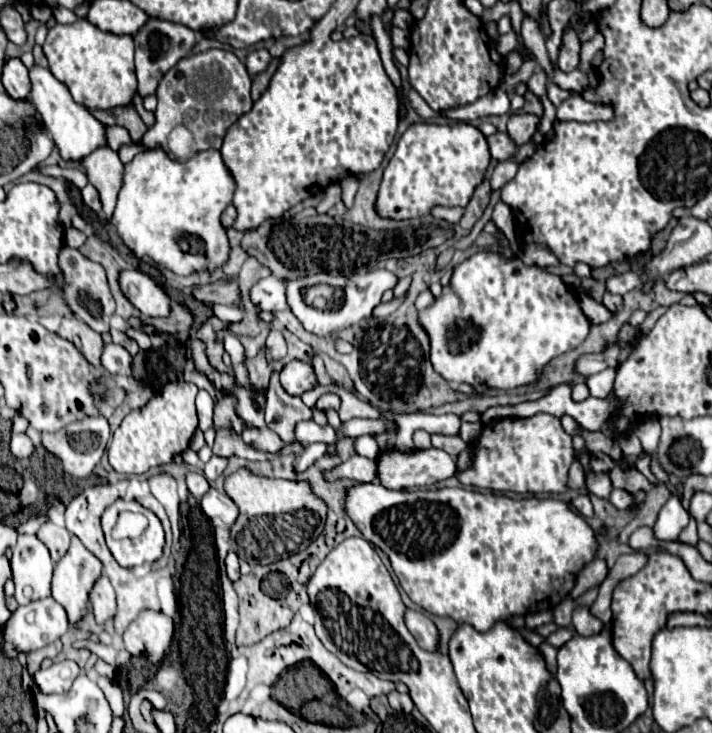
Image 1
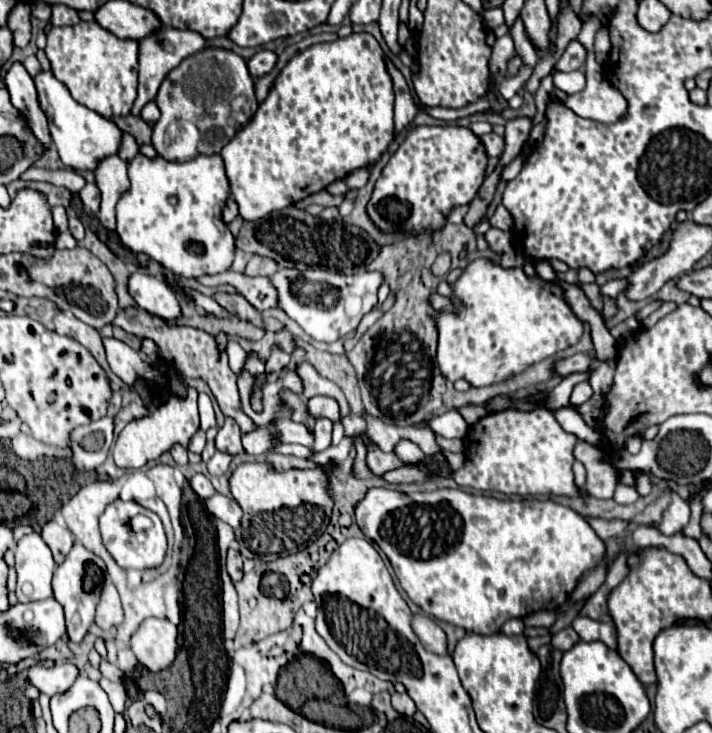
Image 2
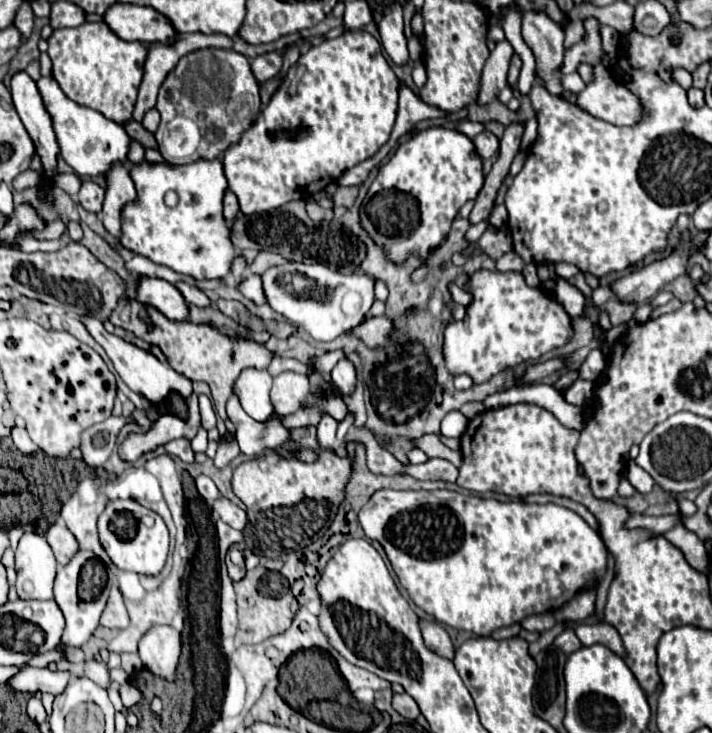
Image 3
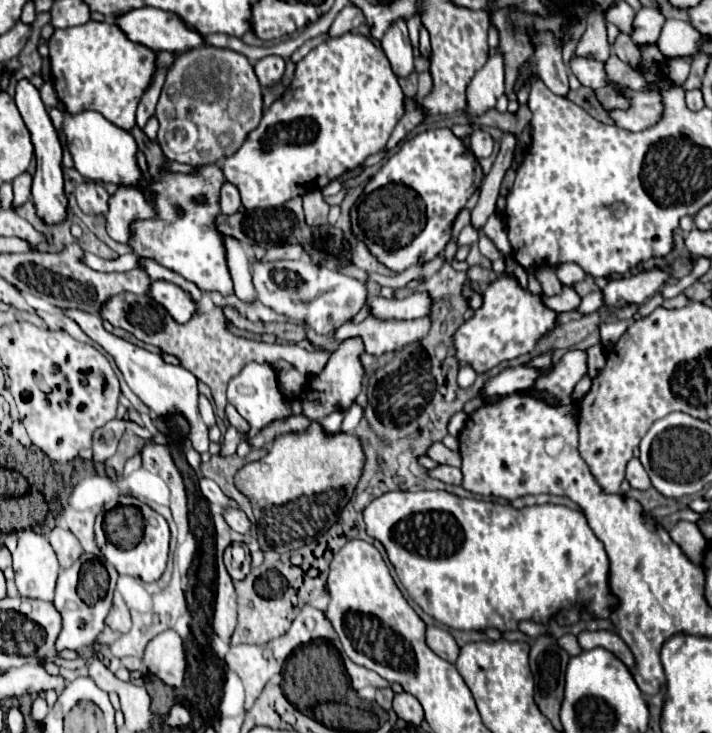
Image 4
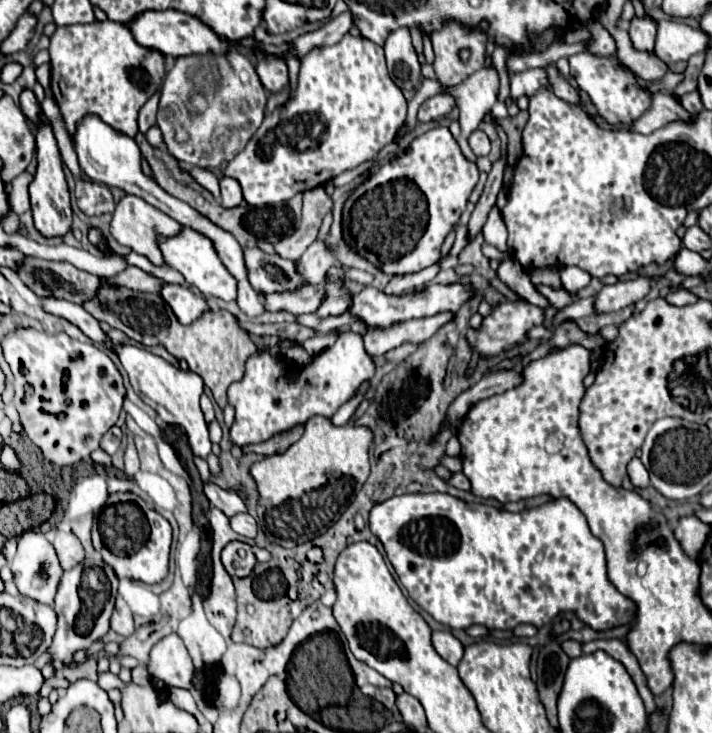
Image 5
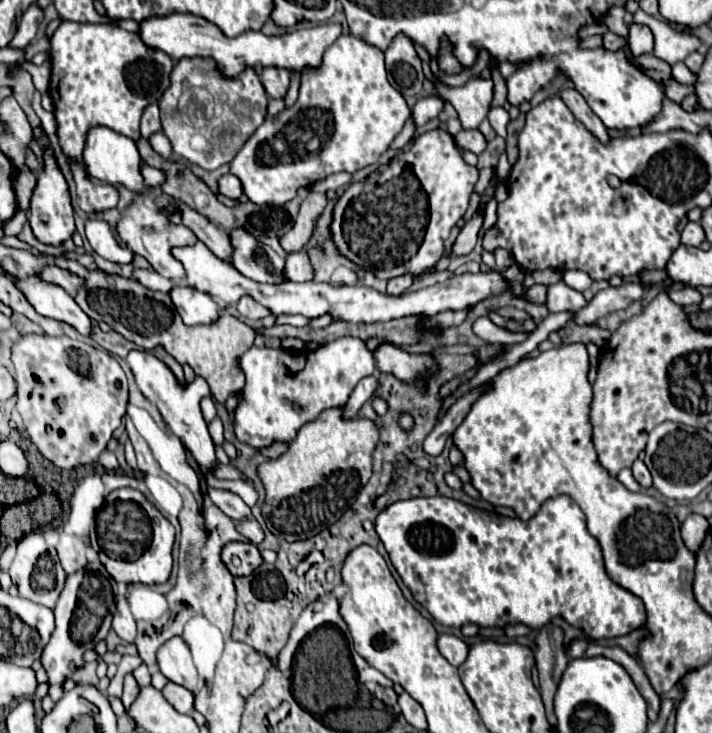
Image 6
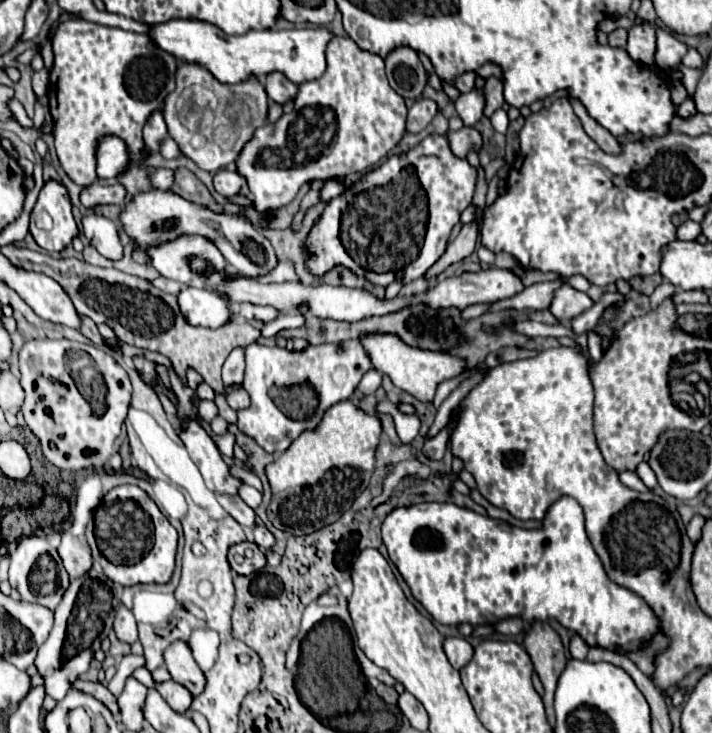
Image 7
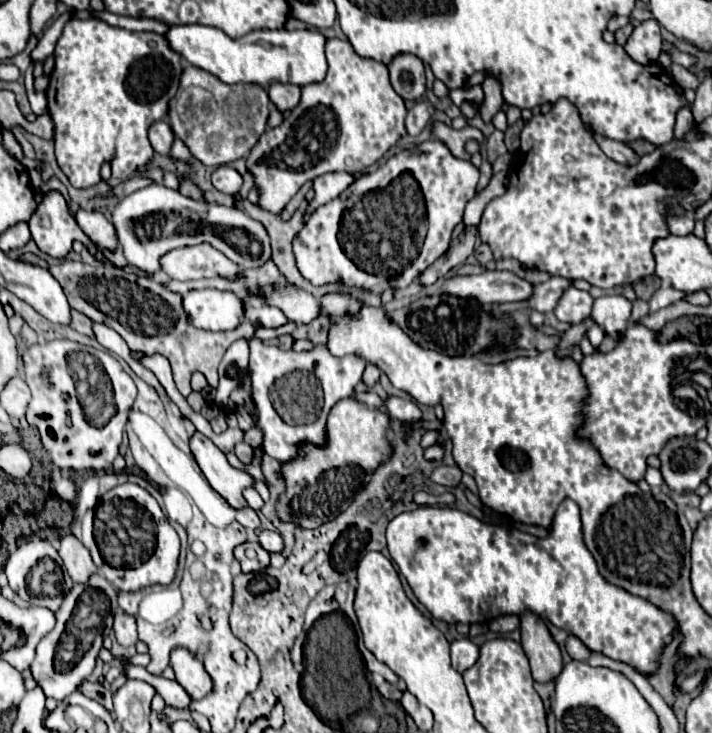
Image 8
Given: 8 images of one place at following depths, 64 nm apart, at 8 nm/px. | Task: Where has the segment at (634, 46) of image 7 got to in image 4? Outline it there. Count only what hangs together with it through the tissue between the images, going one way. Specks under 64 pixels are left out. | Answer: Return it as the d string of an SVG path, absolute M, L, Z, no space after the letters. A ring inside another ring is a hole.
M642 6L634 18L632 40L636 44L654 44L660 36L666 18L658 6Z

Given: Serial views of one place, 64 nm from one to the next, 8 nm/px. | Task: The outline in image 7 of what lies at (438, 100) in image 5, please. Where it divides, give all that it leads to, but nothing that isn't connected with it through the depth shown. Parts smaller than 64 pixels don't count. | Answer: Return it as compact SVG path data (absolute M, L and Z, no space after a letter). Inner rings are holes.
M416 100L414 106L408 110L408 132L416 134L428 126L428 122L436 116L438 106L434 100Z

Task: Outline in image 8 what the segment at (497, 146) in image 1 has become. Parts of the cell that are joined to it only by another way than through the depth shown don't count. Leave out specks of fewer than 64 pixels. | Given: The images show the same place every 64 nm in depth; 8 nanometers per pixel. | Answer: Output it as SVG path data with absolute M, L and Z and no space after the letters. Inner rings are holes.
M434 122L434 134L436 134L436 138L442 140L442 142L448 146L448 150L450 150L456 158L460 158L460 160L470 160L470 154L468 154L466 148L464 148L468 140L476 140L478 144L484 140L482 132L480 132L478 128L474 128L474 126L466 126L466 128L462 128L462 130L454 130L454 128L450 128L450 126L442 124L442 122Z

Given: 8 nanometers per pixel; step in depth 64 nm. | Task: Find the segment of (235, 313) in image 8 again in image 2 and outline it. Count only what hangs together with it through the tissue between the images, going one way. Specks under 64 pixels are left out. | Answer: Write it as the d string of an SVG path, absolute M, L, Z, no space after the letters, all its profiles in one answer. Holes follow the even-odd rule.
M132 272L128 278L128 292L136 304L152 316L160 316L164 320L174 320L180 316L176 292L162 278L146 272Z

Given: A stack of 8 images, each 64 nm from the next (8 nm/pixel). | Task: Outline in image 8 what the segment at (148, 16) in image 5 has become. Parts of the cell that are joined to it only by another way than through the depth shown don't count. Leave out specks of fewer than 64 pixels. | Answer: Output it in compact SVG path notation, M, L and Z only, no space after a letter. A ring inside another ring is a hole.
M182 24L170 26L164 38L186 62L212 72L224 84L254 82L268 86L270 82L288 82L304 86L310 82L322 82L328 68L324 56L326 38L318 30L252 30L242 38L230 38L214 26Z

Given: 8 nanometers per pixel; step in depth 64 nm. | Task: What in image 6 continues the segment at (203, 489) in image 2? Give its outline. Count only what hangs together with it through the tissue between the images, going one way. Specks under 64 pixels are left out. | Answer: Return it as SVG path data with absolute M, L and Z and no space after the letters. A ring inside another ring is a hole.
M208 488L208 496L210 496L210 500L212 500L226 516L230 516L232 520L250 518L250 516L252 516L250 508L242 502L242 498L240 498L238 494L232 494L232 492L228 492L228 490Z

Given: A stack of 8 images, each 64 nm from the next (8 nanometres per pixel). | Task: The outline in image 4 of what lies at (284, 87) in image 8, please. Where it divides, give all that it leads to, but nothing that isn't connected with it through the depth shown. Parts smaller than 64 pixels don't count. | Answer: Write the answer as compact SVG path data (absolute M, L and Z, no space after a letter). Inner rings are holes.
M264 56L254 64L254 72L262 86L272 86L280 82L284 74L284 58L280 56Z

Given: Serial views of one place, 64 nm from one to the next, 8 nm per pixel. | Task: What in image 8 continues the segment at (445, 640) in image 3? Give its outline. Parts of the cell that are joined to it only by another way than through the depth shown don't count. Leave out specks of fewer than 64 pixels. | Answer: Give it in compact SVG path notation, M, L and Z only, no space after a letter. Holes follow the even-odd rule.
M468 638L454 640L450 644L450 656L452 656L452 666L458 672L464 672L478 660L478 646L474 642L470 642Z

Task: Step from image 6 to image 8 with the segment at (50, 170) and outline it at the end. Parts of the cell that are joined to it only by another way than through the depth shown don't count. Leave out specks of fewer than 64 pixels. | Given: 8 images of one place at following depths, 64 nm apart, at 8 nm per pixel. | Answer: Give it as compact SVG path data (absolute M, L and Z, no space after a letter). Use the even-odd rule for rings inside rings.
M50 190L48 194L42 196L42 200L38 202L38 208L34 210L34 214L32 214L32 218L30 218L28 224L30 224L30 232L32 232L32 238L38 244L38 248L44 254L52 256L52 258L64 258L72 250L72 242L77 240L82 242L97 260L109 263L88 236L80 230L80 226L76 224L74 216L68 210L68 204L66 204L64 196L58 190Z

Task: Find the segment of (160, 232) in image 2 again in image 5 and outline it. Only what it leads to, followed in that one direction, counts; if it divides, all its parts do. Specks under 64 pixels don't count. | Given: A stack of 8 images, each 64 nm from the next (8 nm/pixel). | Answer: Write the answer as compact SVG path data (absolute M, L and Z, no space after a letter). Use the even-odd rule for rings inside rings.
M182 226L176 236L158 236L158 248L164 256L166 266L176 268L186 282L196 286L204 296L216 296L220 300L236 300L236 282L234 276L222 264L212 240L198 230Z

